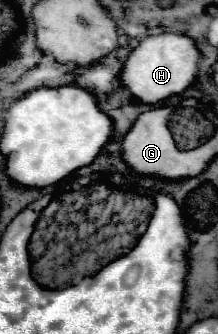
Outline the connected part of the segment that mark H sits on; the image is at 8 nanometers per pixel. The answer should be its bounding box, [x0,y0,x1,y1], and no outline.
[120,33,200,105]

